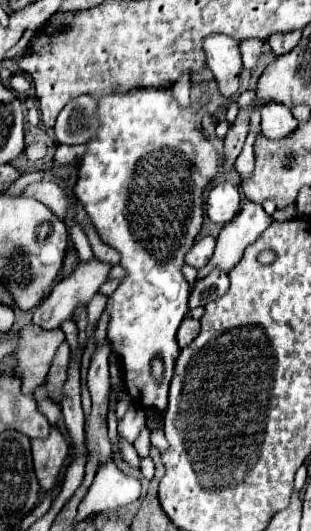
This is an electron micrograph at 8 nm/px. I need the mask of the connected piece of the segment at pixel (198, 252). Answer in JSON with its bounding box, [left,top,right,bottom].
[185,235,215,269]

